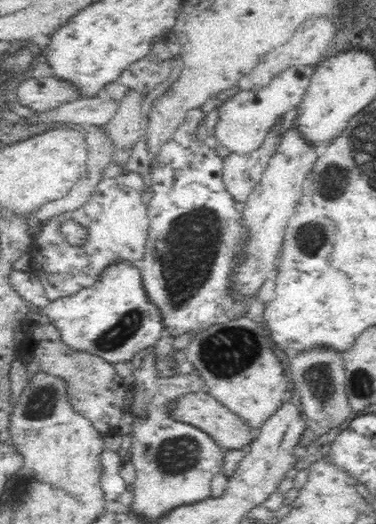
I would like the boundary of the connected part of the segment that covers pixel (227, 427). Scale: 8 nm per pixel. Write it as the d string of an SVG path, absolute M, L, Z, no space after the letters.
M193 391L184 394L182 397L177 397L170 402L168 410L173 419L192 424L203 432L207 432L219 446L227 450L241 449L243 446L249 445L255 438L256 431L253 428L207 392Z

